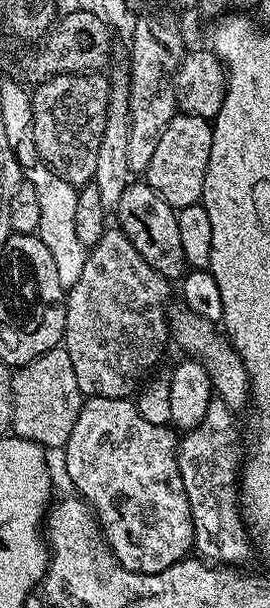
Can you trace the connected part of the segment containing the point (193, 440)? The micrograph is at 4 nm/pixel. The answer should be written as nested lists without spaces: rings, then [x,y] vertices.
[[[221,400],[206,404],[202,421],[181,435],[178,467],[194,529],[193,549],[211,564],[241,567],[252,554],[252,534],[240,513],[240,454],[231,410]]]

